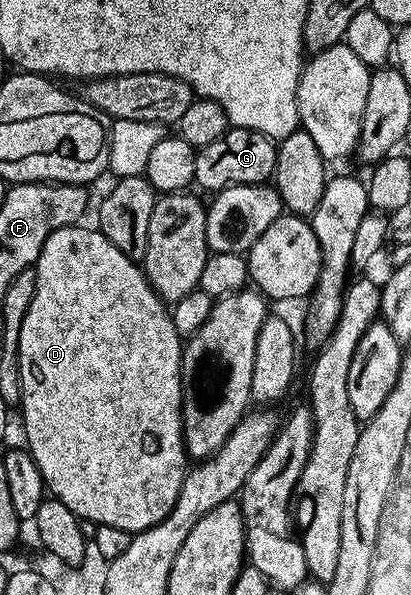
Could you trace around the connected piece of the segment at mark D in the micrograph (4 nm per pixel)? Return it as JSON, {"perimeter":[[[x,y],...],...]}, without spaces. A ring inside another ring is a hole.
{"perimeter":[[[82,224],[66,225],[49,235],[41,247],[41,255],[33,266],[37,275],[37,291],[33,295],[33,303],[29,303],[29,311],[25,311],[25,319],[21,323],[19,336],[19,370],[21,371],[21,410],[23,409],[23,433],[27,436],[25,448],[43,476],[43,484],[50,496],[59,504],[69,507],[76,518],[94,521],[96,525],[121,527],[121,531],[129,534],[140,533],[165,519],[169,511],[177,503],[177,495],[181,491],[183,475],[189,468],[187,448],[183,446],[183,388],[181,387],[181,367],[183,366],[183,345],[181,334],[175,329],[171,318],[171,309],[155,294],[155,288],[147,282],[143,274],[142,264],[123,251],[113,247],[109,239],[99,232],[98,228],[82,229]],[[27,357],[31,357],[31,393],[27,393]],[[79,365],[87,365],[87,369],[99,369],[99,377],[91,377],[91,381],[99,381],[99,393],[71,393],[71,381],[79,385],[79,377],[71,377],[71,369],[79,369]],[[155,365],[155,373],[159,373],[159,393],[103,393],[103,385],[111,389],[111,385],[119,385],[119,381],[127,381],[127,373],[131,377],[139,377],[139,369],[147,373]]]}

